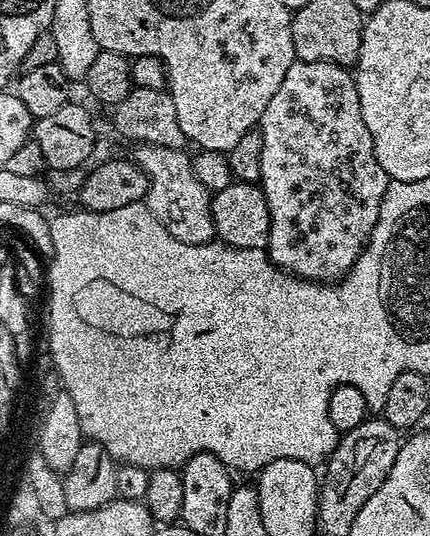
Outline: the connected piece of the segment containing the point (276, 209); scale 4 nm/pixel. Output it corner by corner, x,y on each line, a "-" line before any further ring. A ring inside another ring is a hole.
297,61
289,65
289,73
285,73
285,81
281,81
281,86
277,89
277,93
273,93
269,105
265,105
265,113
259,118
257,130
263,137
261,177
258,184
265,193
271,222
269,241
265,248
267,256
277,267
291,275
299,276
300,279
313,279
317,283
330,283
342,279
348,269
354,267
359,260
359,254
367,245
367,238
377,225
377,217
381,213
381,201
385,197
389,182
385,169
381,169
380,163
377,162
377,153
373,153
373,137
369,137
369,129
361,117
361,97
357,97
354,74
348,68
339,67
329,61

